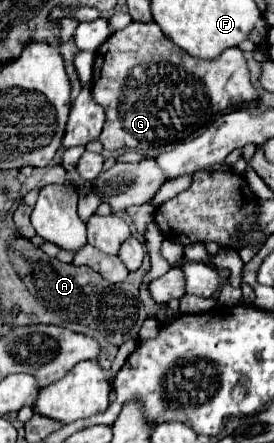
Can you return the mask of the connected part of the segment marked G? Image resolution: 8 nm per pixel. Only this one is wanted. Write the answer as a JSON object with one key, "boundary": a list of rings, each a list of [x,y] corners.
{"boundary":[[[132,21],[128,27],[112,33],[110,39],[98,49],[98,55],[94,59],[92,83],[92,95],[96,103],[100,103],[106,111],[106,123],[98,139],[108,151],[120,151],[124,147],[146,151],[152,147],[180,143],[200,131],[204,123],[210,121],[216,113],[230,111],[232,107],[242,103],[258,103],[258,91],[252,85],[246,57],[238,47],[226,49],[214,61],[202,61],[168,41],[154,21]]]}

